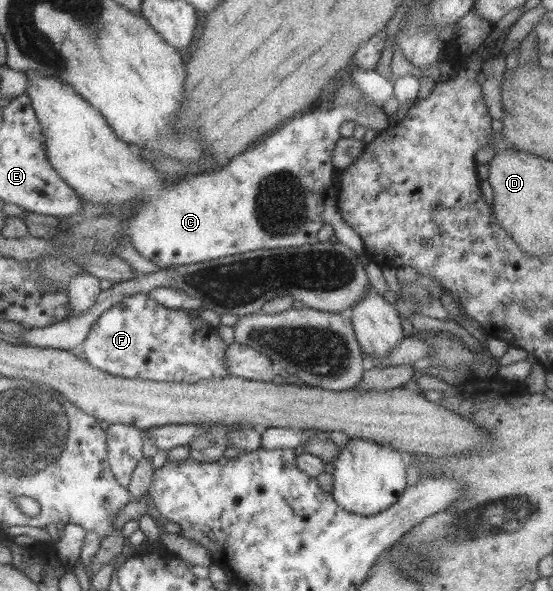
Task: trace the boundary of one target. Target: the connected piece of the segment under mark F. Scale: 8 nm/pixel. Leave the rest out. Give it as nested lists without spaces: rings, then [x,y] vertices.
[[[144,292],[124,297],[122,301],[110,306],[106,312],[97,317],[82,345],[84,359],[92,367],[105,371],[111,376],[186,383],[229,376],[222,358],[227,345],[216,334],[215,328],[199,322],[198,318],[191,317],[187,311],[163,308]]]

